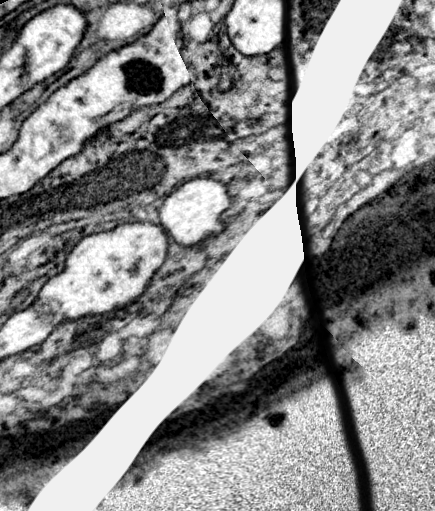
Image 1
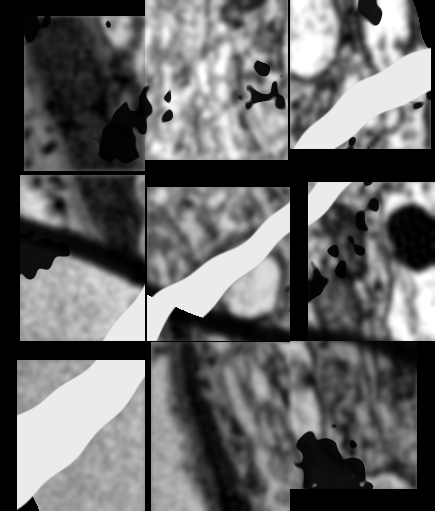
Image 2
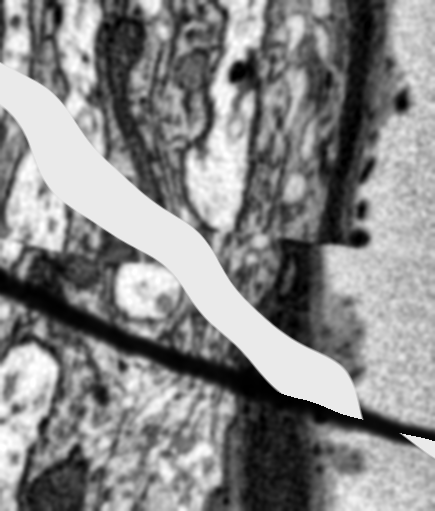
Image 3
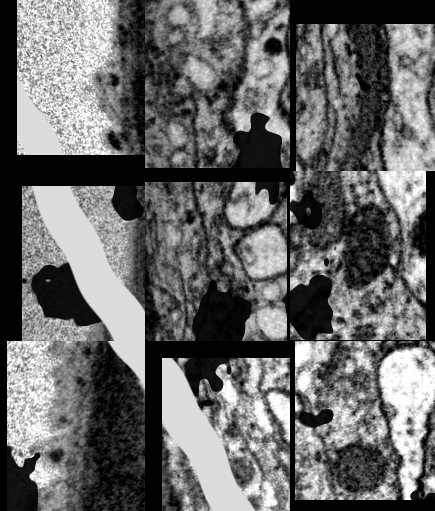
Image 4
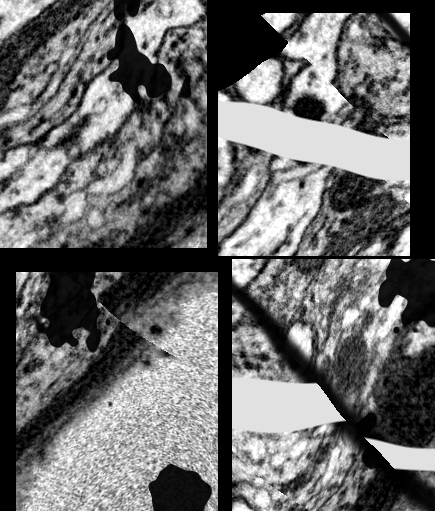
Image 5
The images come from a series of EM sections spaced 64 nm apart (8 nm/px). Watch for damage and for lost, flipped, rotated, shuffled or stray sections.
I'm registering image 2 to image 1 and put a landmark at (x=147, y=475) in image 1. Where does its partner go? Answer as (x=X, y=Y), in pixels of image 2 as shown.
(x=182, y=454)

